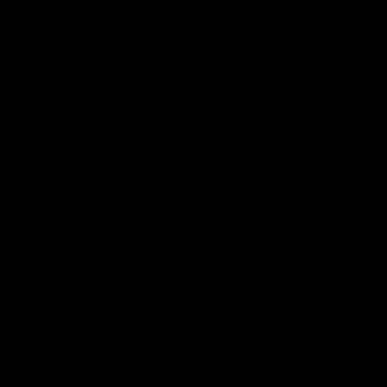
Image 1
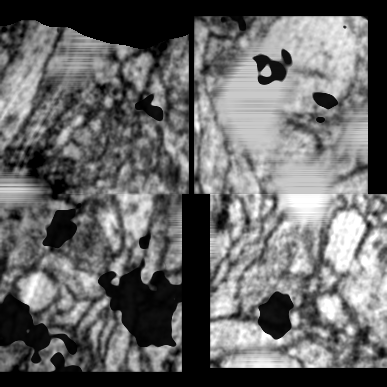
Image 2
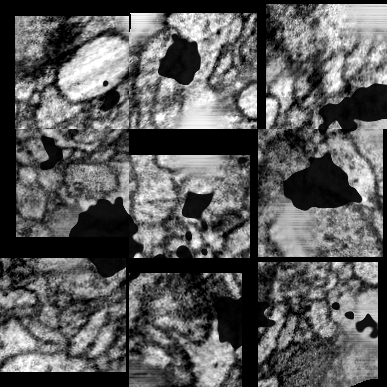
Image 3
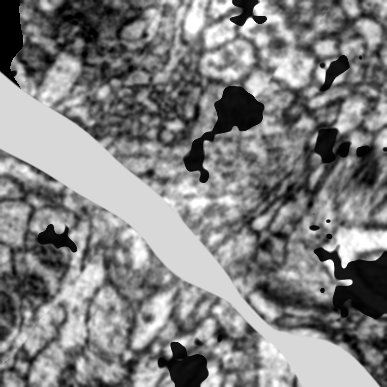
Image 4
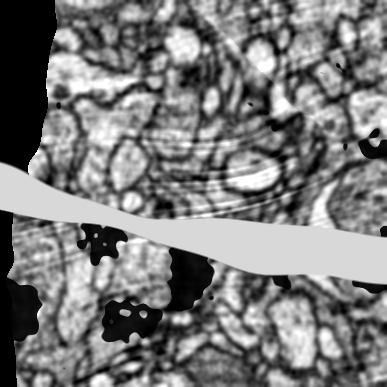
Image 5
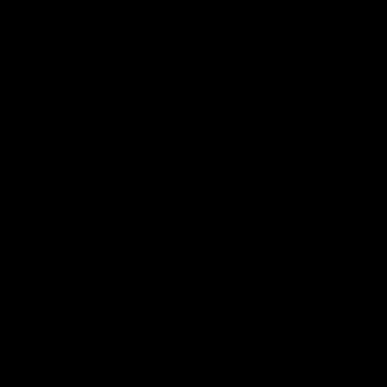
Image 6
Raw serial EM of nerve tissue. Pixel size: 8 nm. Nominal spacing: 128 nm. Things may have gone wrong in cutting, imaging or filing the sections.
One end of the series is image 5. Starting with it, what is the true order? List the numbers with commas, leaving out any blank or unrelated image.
5, 3, 4, 2

